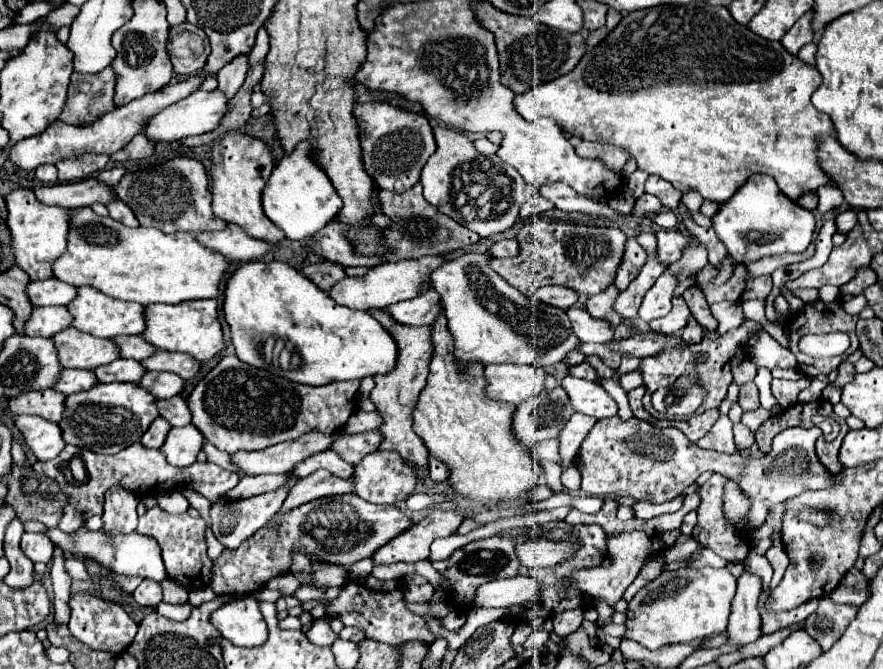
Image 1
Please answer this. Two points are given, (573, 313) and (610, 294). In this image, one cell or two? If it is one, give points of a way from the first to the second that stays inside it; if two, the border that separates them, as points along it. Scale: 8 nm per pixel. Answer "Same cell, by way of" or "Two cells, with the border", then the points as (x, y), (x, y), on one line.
Two cells, with the border (586, 310), (588, 311), (588, 314), (590, 314), (590, 316), (594, 316), (594, 318), (603, 318), (609, 320), (615, 327)

